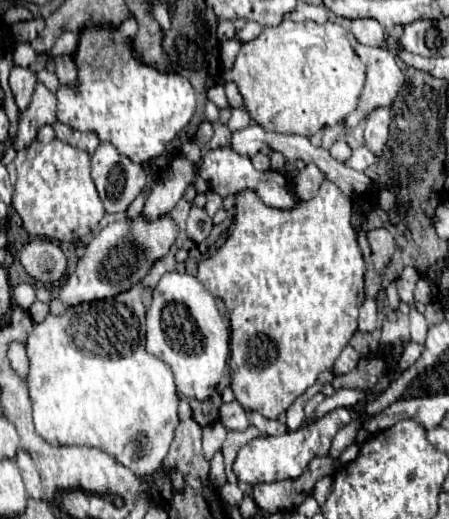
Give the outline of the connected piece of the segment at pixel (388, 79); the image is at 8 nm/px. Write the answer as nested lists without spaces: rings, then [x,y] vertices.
[[[358,44],[356,54],[366,64],[366,84],[360,94],[358,108],[346,118],[346,126],[350,128],[358,126],[358,122],[364,120],[374,108],[390,106],[404,84],[404,74],[390,50],[382,46]]]

